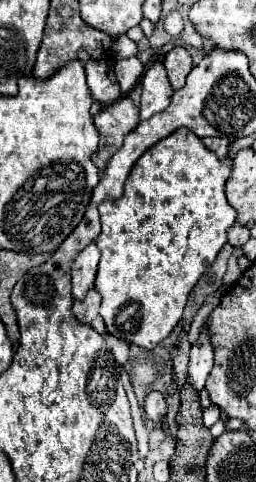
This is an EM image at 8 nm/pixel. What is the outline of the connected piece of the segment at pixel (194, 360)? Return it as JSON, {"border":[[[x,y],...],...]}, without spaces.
{"border":[[[205,324],[197,342],[191,346],[191,360],[189,360],[189,382],[199,392],[205,388],[205,380],[213,368],[213,344],[209,338],[209,326]]]}

